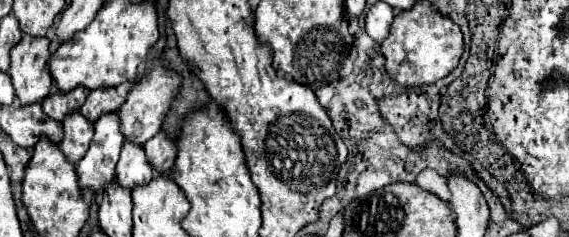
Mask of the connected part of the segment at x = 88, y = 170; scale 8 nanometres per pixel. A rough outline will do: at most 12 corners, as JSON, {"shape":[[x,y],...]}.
{"shape":[[119,113],[95,121],[77,163],[81,187],[95,193],[115,177],[123,141]]}

